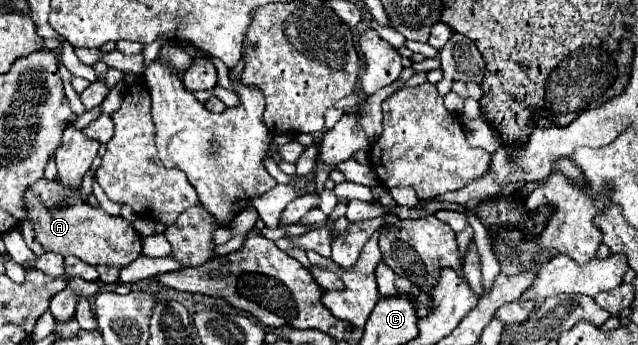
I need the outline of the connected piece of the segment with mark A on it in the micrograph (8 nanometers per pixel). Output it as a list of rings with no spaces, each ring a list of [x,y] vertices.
[[[58,178],[56,180],[38,180],[24,192],[24,208],[26,220],[30,220],[34,228],[36,240],[44,246],[46,252],[56,252],[66,256],[76,256],[90,266],[126,266],[134,262],[142,254],[142,238],[134,230],[132,222],[110,216],[102,206],[92,206],[82,200],[78,188],[66,188]]]

